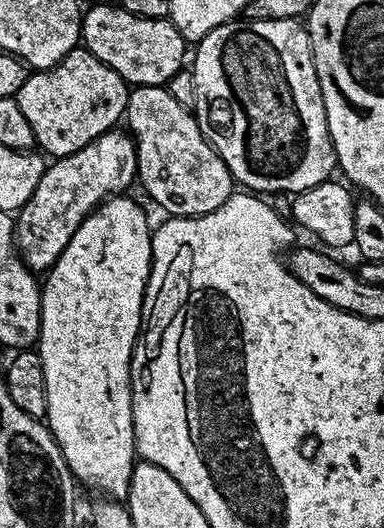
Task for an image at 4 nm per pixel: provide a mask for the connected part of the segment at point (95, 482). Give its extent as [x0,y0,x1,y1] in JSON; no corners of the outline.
[36,194,152,498]

